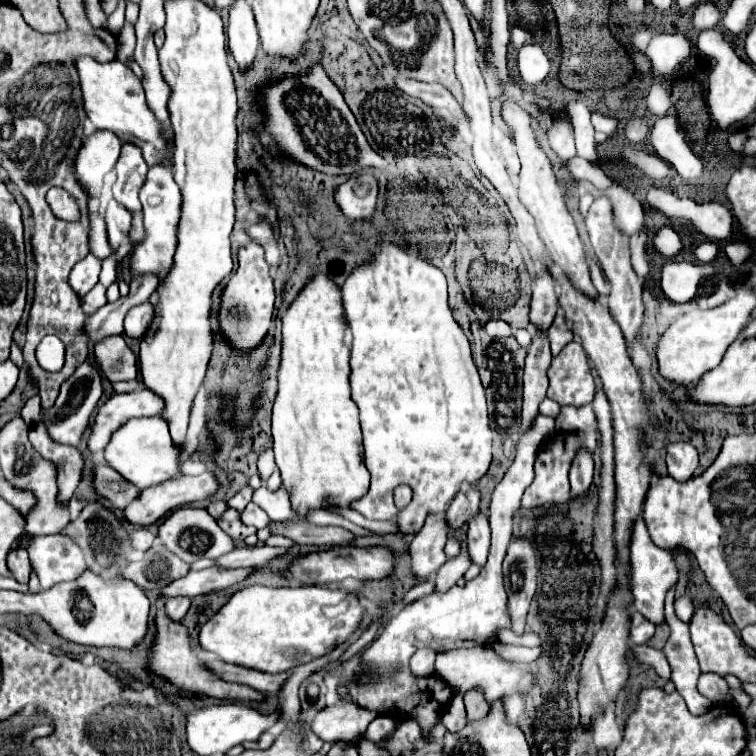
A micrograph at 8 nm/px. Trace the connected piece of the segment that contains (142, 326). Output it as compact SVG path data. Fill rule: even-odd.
M144 302L144 304L134 306L134 308L128 312L126 320L124 320L124 330L126 330L126 334L128 334L128 336L134 336L134 338L144 336L146 330L148 330L148 326L152 324L152 318L154 318L154 310L152 310L150 302Z

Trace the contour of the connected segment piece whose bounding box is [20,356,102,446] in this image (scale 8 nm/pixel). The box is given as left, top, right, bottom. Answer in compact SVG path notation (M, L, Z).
M88 356L84 360L84 364L80 364L80 368L76 368L76 372L62 384L62 390L60 390L60 396L56 400L56 404L48 410L48 412L42 412L40 408L40 398L34 396L26 402L26 406L22 408L20 416L24 418L26 424L36 424L36 422L44 422L50 430L50 436L60 442L60 444L72 444L72 446L78 446L80 440L82 440L82 434L84 430L88 428L90 424L90 416L98 404L98 400L102 398L102 372L100 368L96 366L94 358Z

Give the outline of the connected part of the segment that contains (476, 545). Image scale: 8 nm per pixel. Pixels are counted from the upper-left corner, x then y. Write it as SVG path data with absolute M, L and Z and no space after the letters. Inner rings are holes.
M478 512L470 522L468 522L468 554L472 562L484 566L488 558L488 548L490 548L490 526L488 526L488 516Z

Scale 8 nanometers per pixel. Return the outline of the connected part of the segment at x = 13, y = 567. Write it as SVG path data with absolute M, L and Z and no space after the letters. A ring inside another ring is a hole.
M14 548L10 550L8 558L6 558L8 570L12 572L12 576L18 582L28 582L30 576L30 560L28 560L28 552L24 548Z

